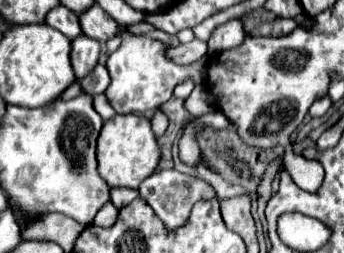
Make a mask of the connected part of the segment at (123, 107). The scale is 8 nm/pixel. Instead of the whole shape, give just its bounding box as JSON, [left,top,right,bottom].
[104,27,208,113]

